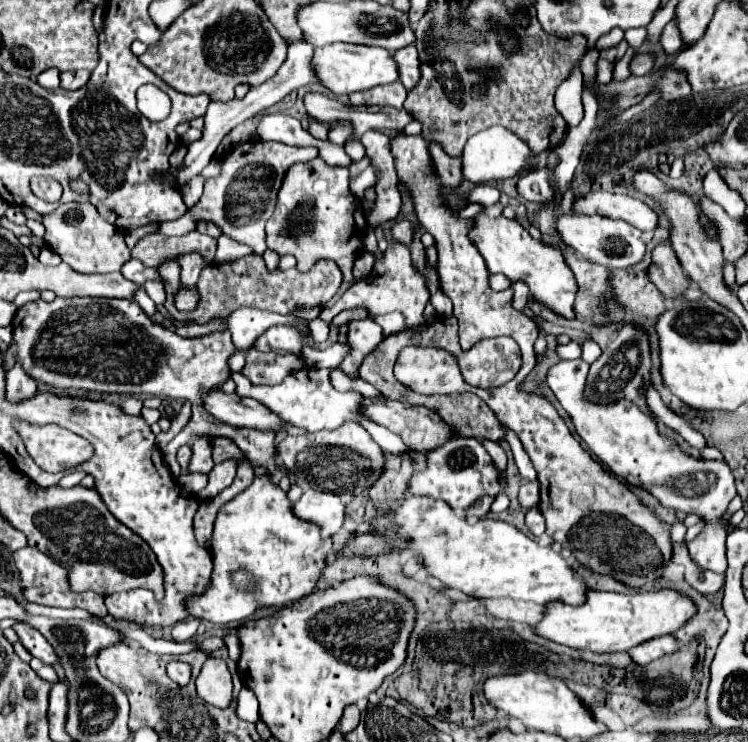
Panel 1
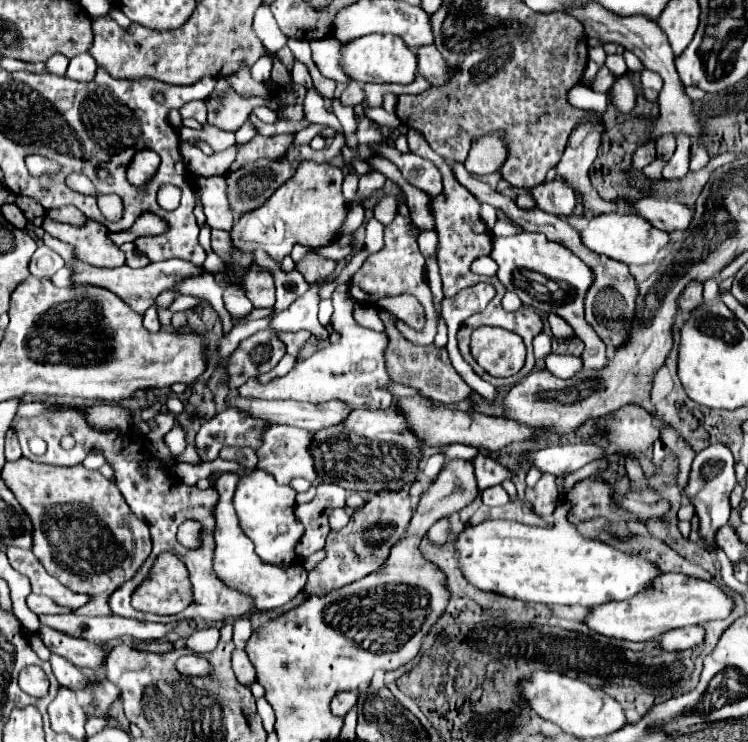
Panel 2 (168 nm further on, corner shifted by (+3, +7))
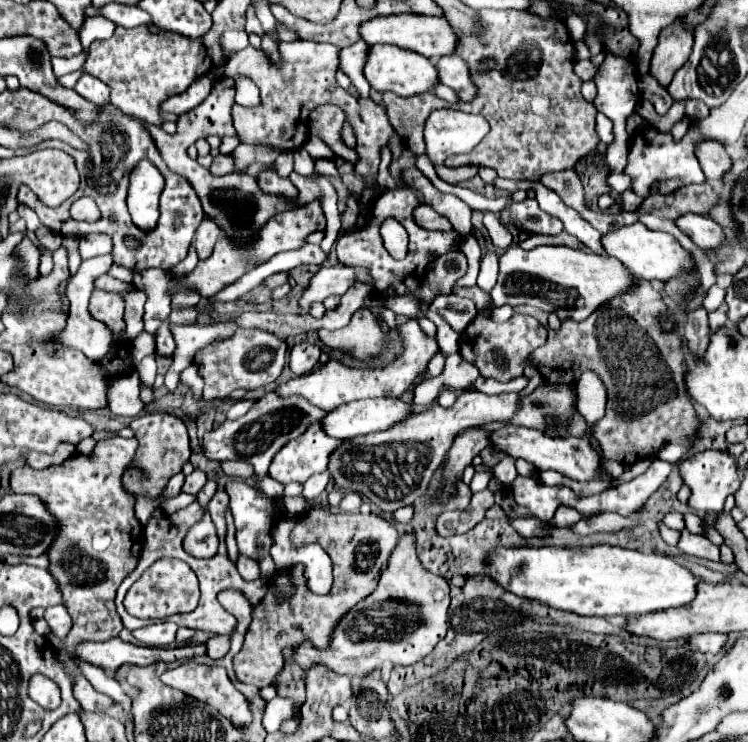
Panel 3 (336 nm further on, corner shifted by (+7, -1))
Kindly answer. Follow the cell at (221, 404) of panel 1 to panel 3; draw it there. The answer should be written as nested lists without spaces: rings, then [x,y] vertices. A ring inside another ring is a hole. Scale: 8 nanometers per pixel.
[[[372,398],[348,402],[328,412],[322,424],[330,436],[340,436],[346,440],[370,432],[382,432],[398,422],[404,422],[412,414],[412,404],[406,404],[400,398]]]

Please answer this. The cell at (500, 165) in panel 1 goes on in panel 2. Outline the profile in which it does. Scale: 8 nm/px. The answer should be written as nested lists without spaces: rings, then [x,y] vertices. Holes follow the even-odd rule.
[[[490,132],[472,140],[472,148],[464,166],[470,174],[484,176],[498,172],[506,158],[508,158],[508,144],[504,140],[504,132]]]

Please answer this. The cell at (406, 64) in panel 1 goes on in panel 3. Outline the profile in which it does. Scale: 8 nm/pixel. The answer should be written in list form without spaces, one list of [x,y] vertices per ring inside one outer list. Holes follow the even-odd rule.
[[[458,54],[444,56],[444,60],[436,62],[436,68],[440,72],[440,82],[454,88],[464,102],[470,102],[476,98],[476,86],[470,78],[468,64]]]

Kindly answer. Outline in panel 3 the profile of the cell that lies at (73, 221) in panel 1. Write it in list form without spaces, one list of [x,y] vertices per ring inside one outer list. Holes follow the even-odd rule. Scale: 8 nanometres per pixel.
[[[112,266],[108,274],[110,274],[112,278],[118,278],[118,280],[126,282],[126,284],[130,284],[130,282],[132,282],[132,276],[134,276],[134,272],[128,270],[128,268],[124,268],[124,266]]]

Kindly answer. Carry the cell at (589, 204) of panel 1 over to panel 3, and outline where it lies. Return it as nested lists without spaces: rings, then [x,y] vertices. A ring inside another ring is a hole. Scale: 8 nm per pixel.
[[[690,212],[690,214],[684,214],[682,218],[678,218],[676,226],[684,234],[688,234],[692,238],[692,242],[702,250],[710,250],[710,248],[728,244],[724,228],[710,216],[700,216],[700,214]]]

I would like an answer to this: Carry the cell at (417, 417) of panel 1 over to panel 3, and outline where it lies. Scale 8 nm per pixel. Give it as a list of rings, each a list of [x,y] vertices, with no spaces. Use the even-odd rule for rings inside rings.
[[[506,426],[502,430],[492,432],[492,444],[512,458],[530,460],[538,470],[556,470],[562,476],[568,476],[568,478],[578,480],[578,482],[590,482],[590,480],[614,482],[614,478],[602,470],[600,454],[592,448],[592,444],[586,438],[568,436],[568,438],[556,438],[554,440],[550,436],[544,436],[542,432],[532,430],[532,428]]]

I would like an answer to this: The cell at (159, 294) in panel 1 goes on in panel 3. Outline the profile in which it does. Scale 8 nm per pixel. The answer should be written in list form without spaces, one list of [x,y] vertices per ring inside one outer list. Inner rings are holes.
[[[164,320],[164,324],[156,332],[156,352],[162,358],[170,358],[174,354],[174,350],[176,350],[176,342],[172,338],[172,332],[168,328],[168,322],[170,320]]]

